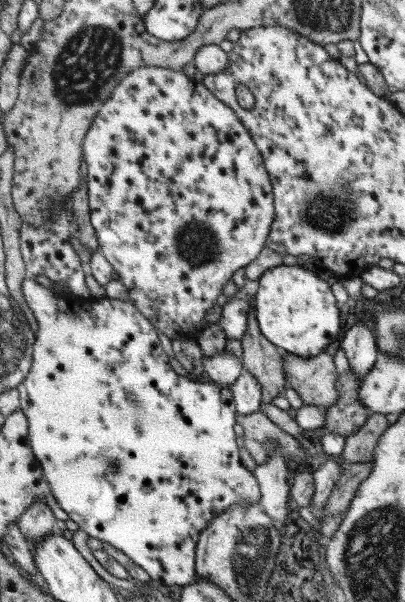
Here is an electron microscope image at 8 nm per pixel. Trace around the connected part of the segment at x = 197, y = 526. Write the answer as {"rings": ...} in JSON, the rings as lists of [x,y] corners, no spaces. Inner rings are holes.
{"rings":[[[32,277],[23,281],[23,293],[30,309],[36,316],[36,343],[34,346],[34,366],[30,375],[19,385],[22,409],[30,420],[30,441],[35,455],[43,465],[44,475],[50,483],[51,491],[59,505],[69,513],[80,529],[87,531],[91,537],[101,542],[107,541],[111,545],[124,551],[137,565],[145,568],[154,581],[163,586],[189,586],[198,578],[196,569],[196,550],[202,535],[213,519],[229,511],[233,505],[243,503],[255,505],[259,501],[259,489],[255,476],[251,475],[241,461],[239,443],[235,425],[238,423],[238,411],[235,405],[234,391],[227,387],[219,386],[211,378],[207,382],[191,381],[191,378],[181,377],[165,355],[161,347],[161,339],[153,329],[148,318],[135,307],[131,301],[117,299],[98,299],[97,303],[87,301],[73,293],[58,295],[37,283]]]}

